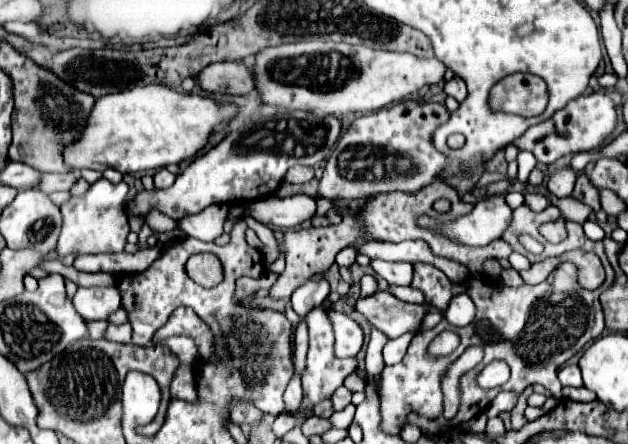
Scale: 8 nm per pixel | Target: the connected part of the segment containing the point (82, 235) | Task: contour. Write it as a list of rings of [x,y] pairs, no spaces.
[[[99,179],[91,185],[91,189],[83,197],[71,197],[61,205],[63,211],[63,229],[59,237],[59,259],[71,251],[87,251],[87,253],[117,253],[125,247],[125,237],[129,235],[129,221],[125,217],[125,201],[127,201],[127,183],[121,181],[117,185],[107,179]]]

